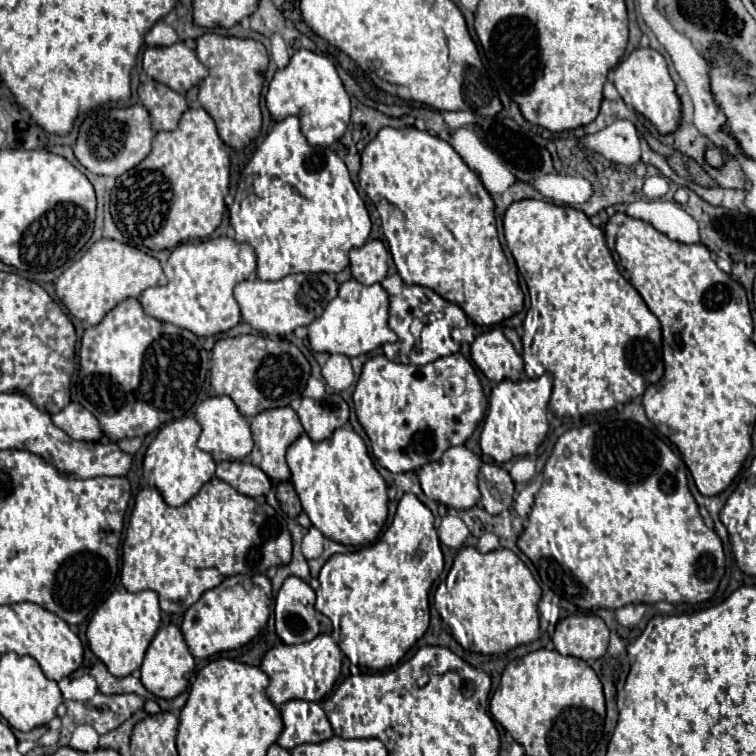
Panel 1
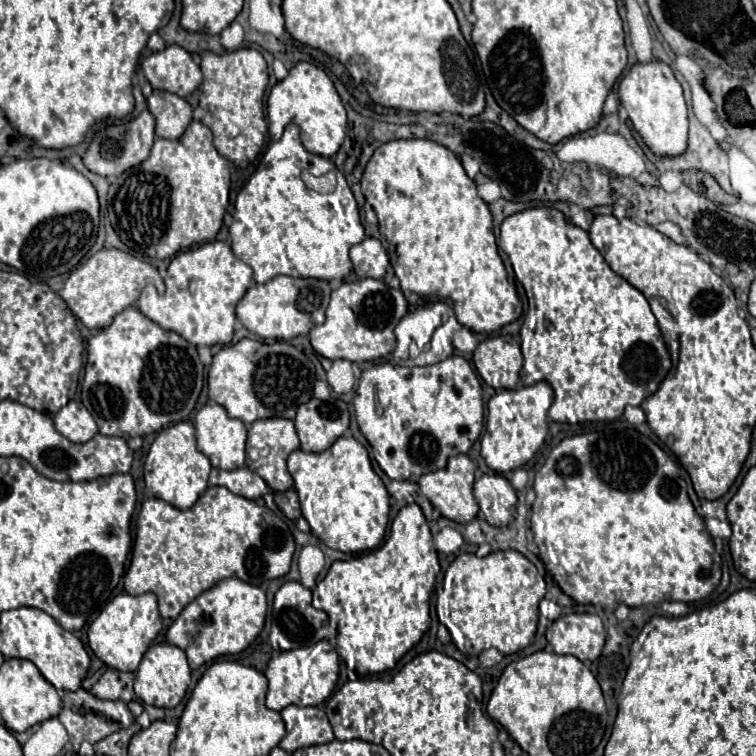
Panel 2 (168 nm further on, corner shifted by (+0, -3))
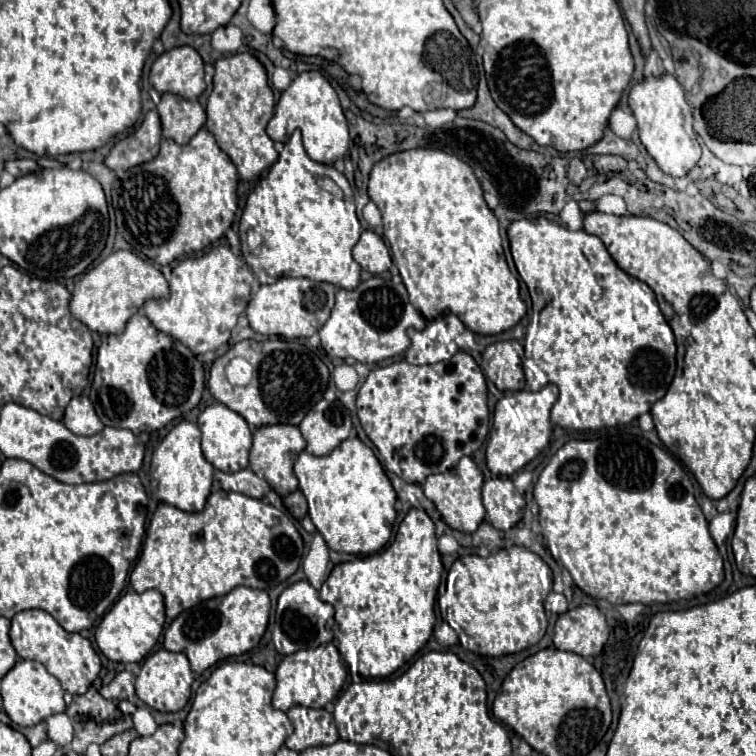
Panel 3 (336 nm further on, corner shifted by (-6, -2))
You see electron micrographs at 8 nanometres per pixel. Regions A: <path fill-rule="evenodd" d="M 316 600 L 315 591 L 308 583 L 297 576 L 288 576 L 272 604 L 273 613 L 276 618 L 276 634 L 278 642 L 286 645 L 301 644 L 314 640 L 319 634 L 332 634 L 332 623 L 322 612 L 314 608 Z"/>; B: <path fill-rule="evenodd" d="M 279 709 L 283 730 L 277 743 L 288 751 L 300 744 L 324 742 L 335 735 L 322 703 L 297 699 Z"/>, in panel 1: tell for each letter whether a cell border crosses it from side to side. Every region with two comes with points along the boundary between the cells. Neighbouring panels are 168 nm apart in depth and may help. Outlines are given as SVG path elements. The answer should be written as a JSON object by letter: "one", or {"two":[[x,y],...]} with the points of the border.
{"A":"one","B":"one"}

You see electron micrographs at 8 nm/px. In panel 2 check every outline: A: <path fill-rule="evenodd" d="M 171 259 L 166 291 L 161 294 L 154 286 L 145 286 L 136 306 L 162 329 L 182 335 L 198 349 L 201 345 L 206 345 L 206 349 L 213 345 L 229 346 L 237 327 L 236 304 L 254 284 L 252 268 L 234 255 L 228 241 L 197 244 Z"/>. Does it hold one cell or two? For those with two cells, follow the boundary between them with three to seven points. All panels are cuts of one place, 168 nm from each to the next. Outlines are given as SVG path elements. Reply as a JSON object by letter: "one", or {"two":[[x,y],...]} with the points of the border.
{"A":"one"}

